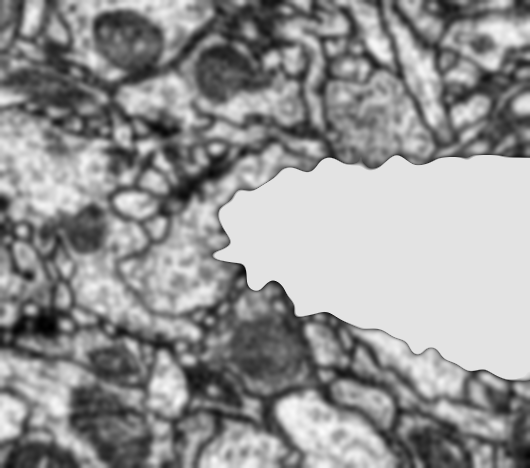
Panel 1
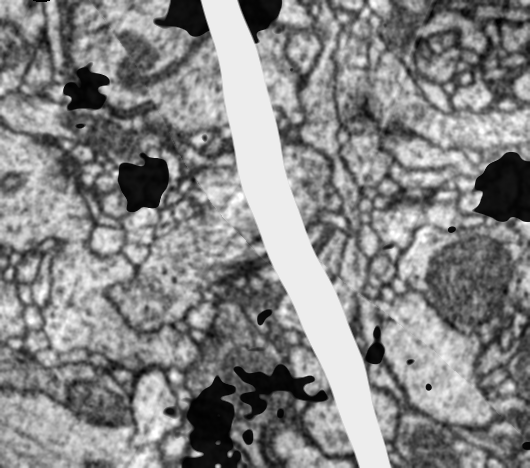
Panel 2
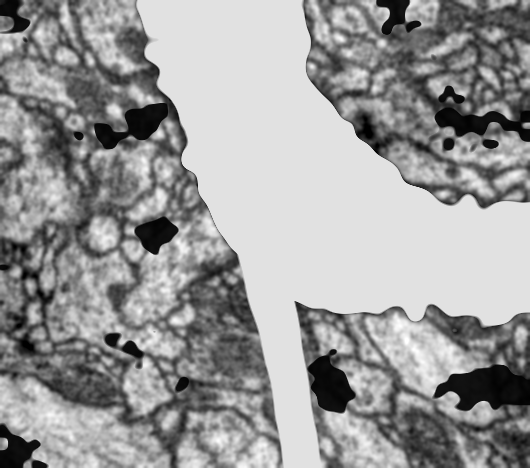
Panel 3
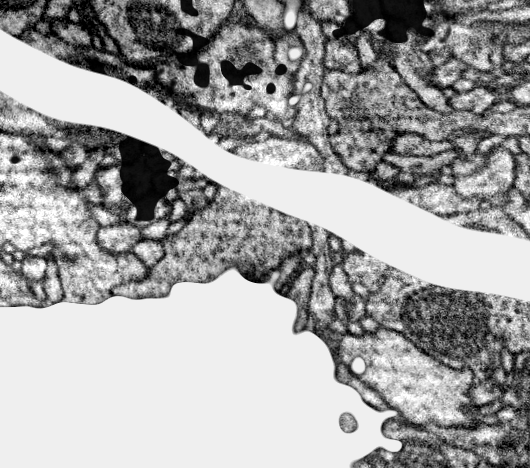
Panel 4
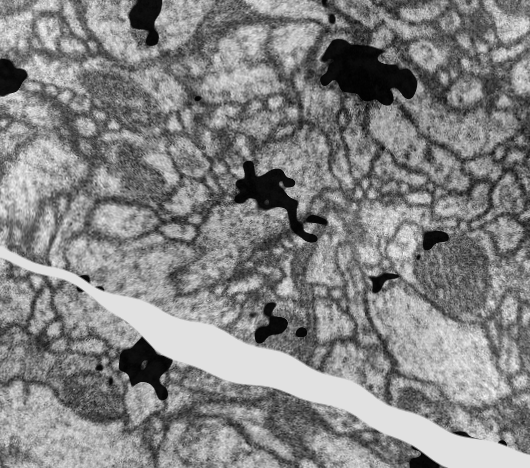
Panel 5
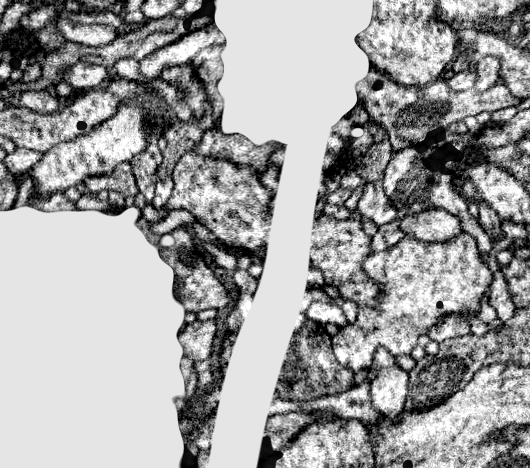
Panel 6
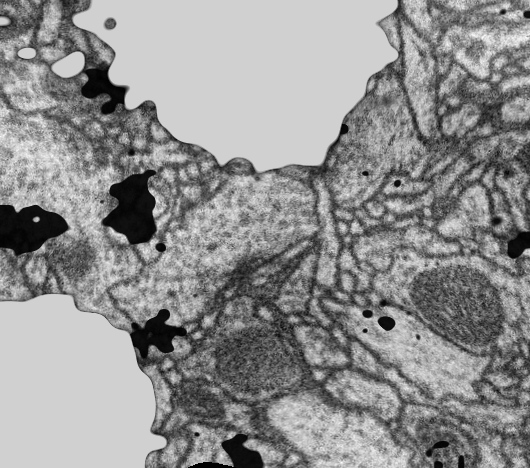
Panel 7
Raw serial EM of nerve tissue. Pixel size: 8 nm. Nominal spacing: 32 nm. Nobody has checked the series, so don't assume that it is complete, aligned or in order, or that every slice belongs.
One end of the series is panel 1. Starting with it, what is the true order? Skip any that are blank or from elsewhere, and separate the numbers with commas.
1, 7, 4, 2, 3, 5, 6

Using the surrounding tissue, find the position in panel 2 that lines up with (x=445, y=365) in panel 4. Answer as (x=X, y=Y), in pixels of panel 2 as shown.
(x=456, y=331)

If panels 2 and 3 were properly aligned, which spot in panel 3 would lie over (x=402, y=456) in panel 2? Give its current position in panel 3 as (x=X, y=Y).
(x=403, y=436)

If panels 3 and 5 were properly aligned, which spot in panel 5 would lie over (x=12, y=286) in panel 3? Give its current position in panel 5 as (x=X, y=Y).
(x=20, y=285)

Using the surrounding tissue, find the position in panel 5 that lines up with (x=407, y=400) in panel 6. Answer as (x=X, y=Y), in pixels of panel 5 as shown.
(x=123, y=407)

